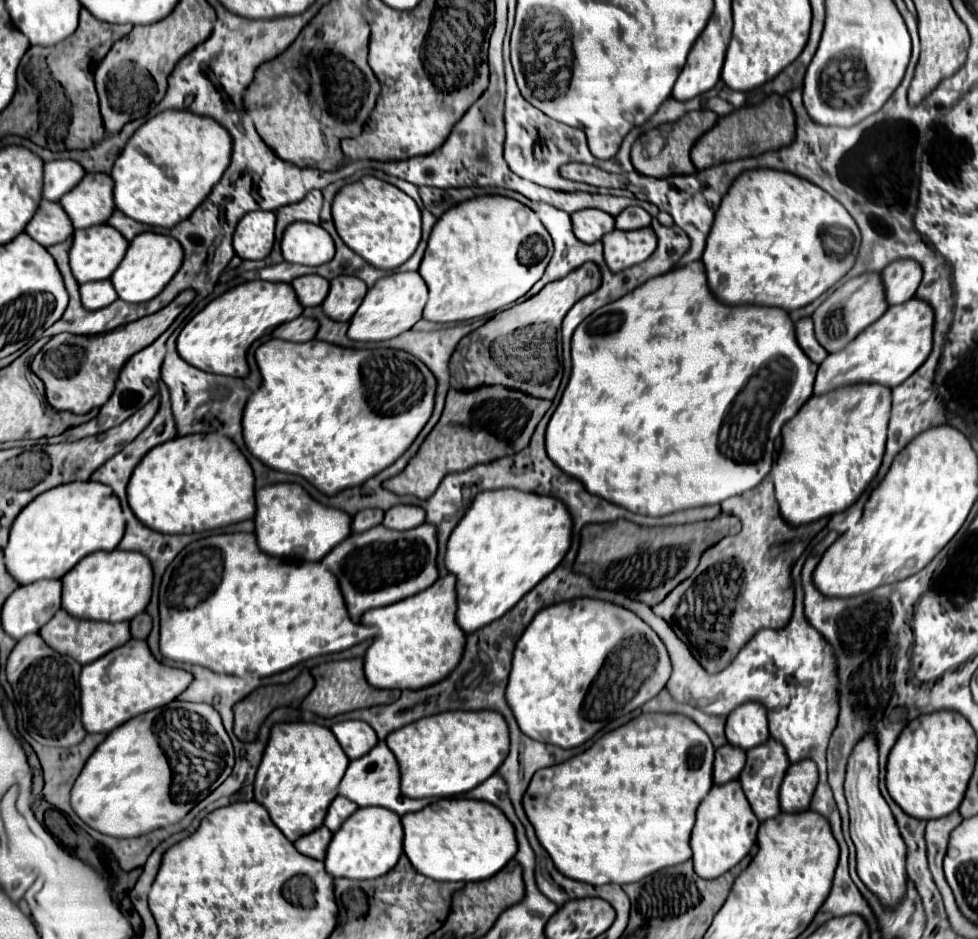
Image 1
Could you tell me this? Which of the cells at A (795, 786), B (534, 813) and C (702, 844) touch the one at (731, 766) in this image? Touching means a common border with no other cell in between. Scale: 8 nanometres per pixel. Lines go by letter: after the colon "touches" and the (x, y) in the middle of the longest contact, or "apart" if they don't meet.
A: apart
B: touches (712, 766)
C: touches (726, 782)

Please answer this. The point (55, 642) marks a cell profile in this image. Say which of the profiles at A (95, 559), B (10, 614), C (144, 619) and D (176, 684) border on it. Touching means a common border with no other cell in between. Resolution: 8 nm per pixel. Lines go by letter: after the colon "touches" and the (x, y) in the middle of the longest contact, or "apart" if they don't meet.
A: touches (92, 619)
B: touches (48, 620)
C: touches (130, 630)
D: touches (107, 653)

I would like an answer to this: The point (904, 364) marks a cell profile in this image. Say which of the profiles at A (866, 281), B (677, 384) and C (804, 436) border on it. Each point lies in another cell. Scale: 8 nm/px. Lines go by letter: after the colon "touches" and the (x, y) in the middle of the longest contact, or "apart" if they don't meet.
A: touches (860, 332)
B: touches (815, 378)
C: touches (853, 383)

